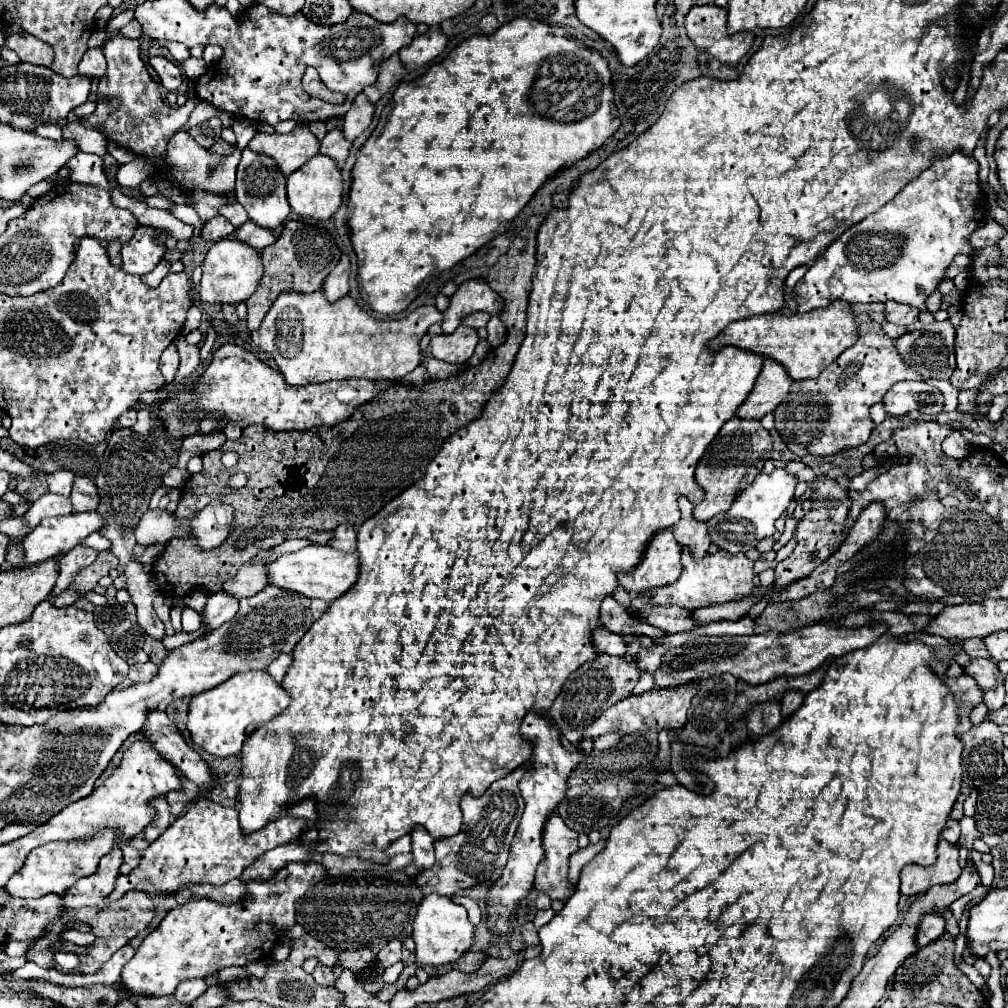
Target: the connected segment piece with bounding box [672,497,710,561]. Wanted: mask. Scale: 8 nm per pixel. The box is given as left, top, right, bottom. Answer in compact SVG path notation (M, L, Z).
M680 497L680 513L682 513L682 519L672 527L672 533L674 533L674 539L678 541L678 545L682 547L688 547L692 557L698 561L706 555L708 547L710 547L710 541L708 541L708 527L706 523L700 523L692 517L692 509L694 505L686 499L686 497Z

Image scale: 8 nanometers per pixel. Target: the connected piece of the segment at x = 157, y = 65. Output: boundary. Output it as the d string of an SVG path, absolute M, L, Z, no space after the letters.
M150 57L150 65L156 69L160 83L166 91L178 91L180 89L184 75L182 75L182 69L178 65L174 65L170 59L164 59L164 57Z

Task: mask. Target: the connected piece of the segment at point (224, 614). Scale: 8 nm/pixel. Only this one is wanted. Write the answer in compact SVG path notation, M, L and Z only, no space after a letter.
M226 591L214 593L212 597L208 597L204 617L202 617L206 623L206 631L218 629L222 623L230 621L236 613L238 613L238 599L236 597L232 597Z

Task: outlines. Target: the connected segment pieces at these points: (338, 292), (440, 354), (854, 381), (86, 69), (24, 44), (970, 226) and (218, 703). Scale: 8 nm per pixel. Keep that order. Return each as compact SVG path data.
M344 255L340 259L340 263L336 265L336 269L328 275L328 279L324 281L324 293L326 293L326 299L328 301L338 301L342 299L350 285L348 285L348 279L350 279L350 259Z
M460 325L460 329L456 329L456 333L452 335L432 337L430 349L436 359L460 365L472 357L476 343L478 343L476 329L468 325Z
M864 323L858 327L858 341L828 365L818 379L792 383L788 399L774 411L776 431L798 457L828 457L842 449L860 447L874 429L868 409L880 403L880 397L884 397L894 383L904 379L924 381L920 373L904 363L896 341L886 337L880 323Z
M100 47L96 49L88 49L78 65L78 73L84 73L88 77L94 77L94 79L100 79L104 73L106 73L106 59L104 59L104 53Z
M12 33L6 35L4 45L12 51L18 53L18 57L24 63L32 63L32 65L42 65L42 67L50 67L52 65L52 47L28 33Z
M960 151L950 157L936 159L922 171L916 179L904 187L890 203L880 207L876 213L868 215L860 223L848 227L824 253L818 255L814 265L798 281L794 291L794 301L798 303L798 313L808 313L812 309L826 307L828 301L848 301L848 303L886 303L898 301L924 309L926 297L938 287L946 267L958 253L972 255L968 235L978 227L986 215L986 203L980 195L978 185L978 161Z
M246 671L236 673L216 689L192 697L188 705L186 729L194 745L202 747L214 757L238 755L248 737L246 729L252 723L266 723L288 707L288 693L278 685L266 671Z

